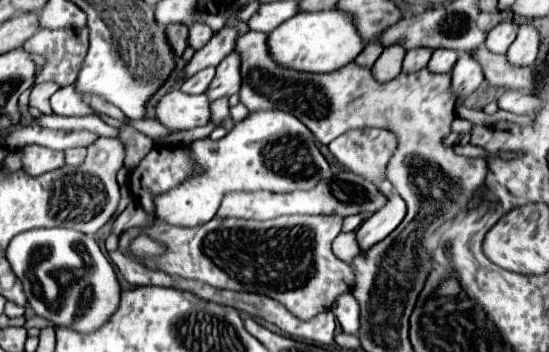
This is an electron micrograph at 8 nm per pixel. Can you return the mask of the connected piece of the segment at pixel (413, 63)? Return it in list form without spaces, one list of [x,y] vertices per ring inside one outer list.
[[[414,48],[410,52],[406,52],[406,58],[404,58],[404,72],[416,72],[424,66],[428,66],[430,62],[430,56],[432,56],[432,50],[430,48]]]

